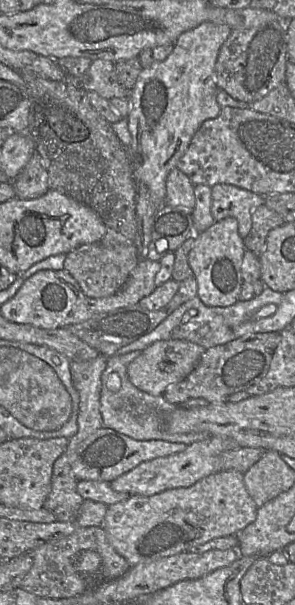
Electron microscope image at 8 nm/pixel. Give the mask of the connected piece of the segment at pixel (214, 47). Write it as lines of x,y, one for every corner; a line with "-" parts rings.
203,22
199,26
182,33
174,44
174,48
170,55
161,62
154,62
150,67
143,68
137,78
137,81
130,92
130,112
127,116
128,128
131,133
131,144
128,147
131,162
133,166
133,177
136,184
144,184
150,191
152,201
157,207
165,204
166,197
166,180
172,169
177,167
180,158
185,154
194,134
199,127
208,119
213,119
219,116
221,106
217,102
218,86
215,79
215,65
222,44
227,40
232,32
232,28
228,25
219,25
212,22

